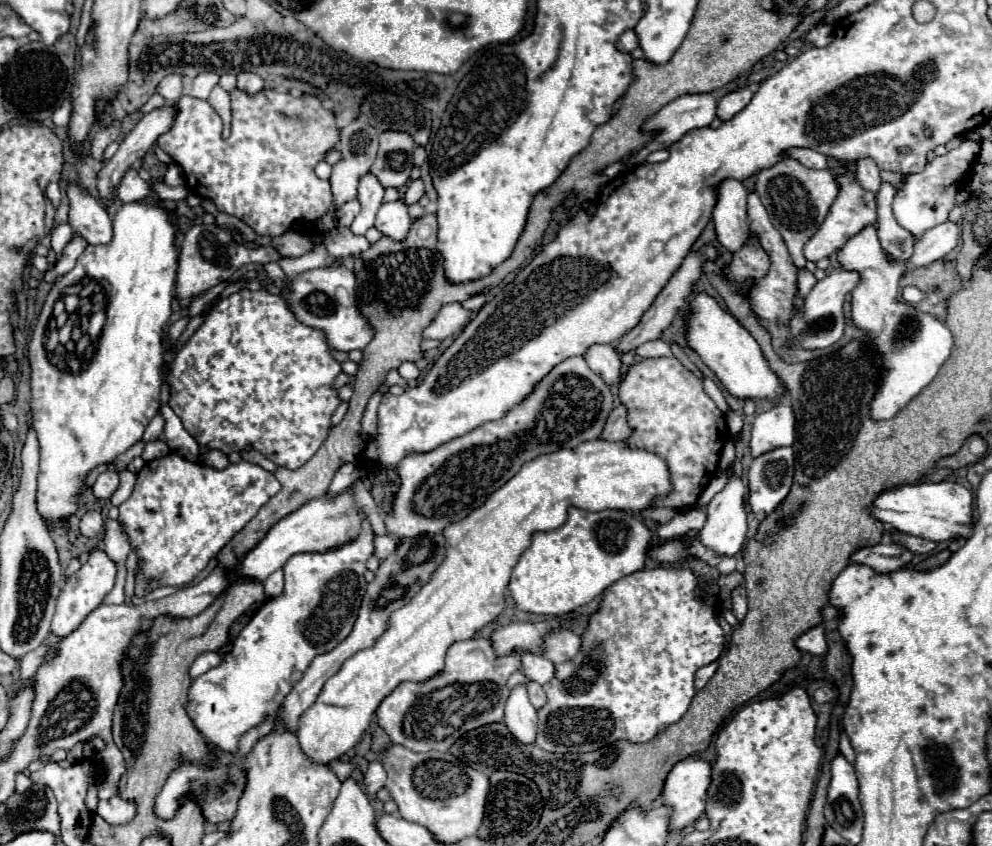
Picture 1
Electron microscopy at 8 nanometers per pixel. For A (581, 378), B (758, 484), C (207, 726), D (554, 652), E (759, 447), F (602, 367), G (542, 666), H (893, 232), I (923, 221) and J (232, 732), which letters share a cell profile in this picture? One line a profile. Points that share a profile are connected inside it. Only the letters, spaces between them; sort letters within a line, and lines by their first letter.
A
B
C J
D
E
F
G
H
I

